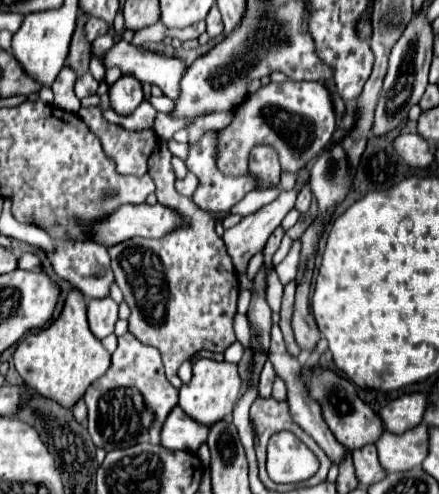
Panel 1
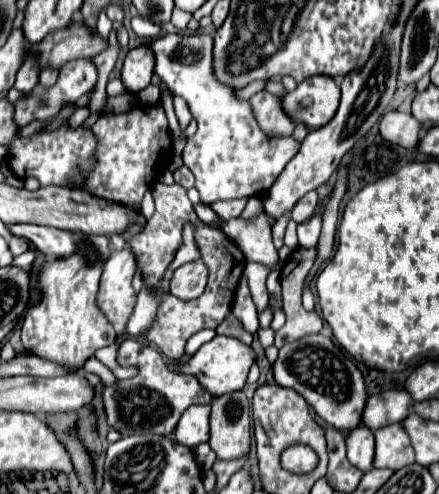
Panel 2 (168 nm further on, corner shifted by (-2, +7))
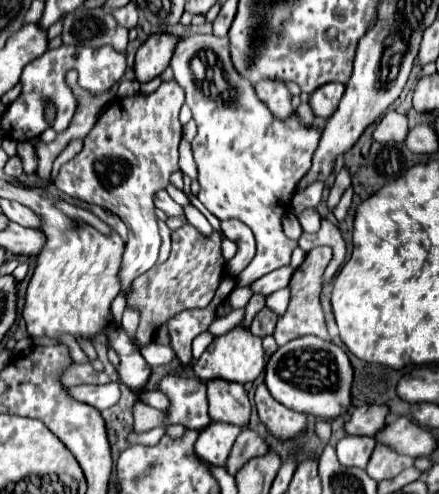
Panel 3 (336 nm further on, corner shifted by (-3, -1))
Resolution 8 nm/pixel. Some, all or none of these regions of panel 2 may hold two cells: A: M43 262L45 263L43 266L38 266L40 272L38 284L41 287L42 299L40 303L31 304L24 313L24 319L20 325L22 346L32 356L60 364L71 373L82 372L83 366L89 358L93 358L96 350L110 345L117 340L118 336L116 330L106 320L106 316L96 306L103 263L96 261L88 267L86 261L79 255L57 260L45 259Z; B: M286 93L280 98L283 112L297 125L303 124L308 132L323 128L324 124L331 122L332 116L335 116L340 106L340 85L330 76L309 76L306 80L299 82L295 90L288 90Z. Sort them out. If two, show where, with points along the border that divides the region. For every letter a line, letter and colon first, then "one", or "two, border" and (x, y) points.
A: one
B: one

